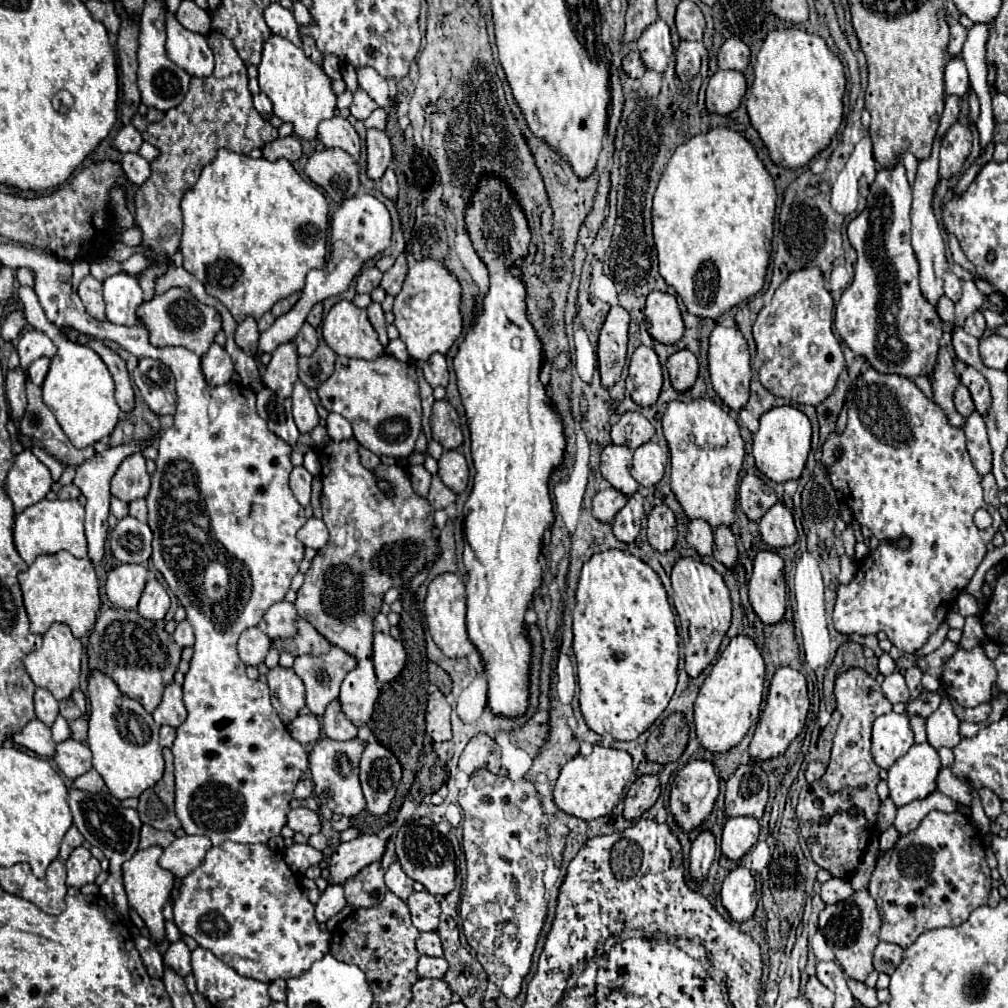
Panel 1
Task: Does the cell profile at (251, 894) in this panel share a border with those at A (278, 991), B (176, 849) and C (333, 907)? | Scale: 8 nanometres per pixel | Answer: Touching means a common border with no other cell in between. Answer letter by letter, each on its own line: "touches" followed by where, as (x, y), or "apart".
A: touches (278, 979)
B: touches (198, 865)
C: touches (315, 916)

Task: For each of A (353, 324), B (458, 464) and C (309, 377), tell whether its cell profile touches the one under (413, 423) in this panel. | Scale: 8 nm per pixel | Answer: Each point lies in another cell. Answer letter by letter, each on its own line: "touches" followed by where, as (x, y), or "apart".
A: touches (360, 357)
B: apart
C: touches (331, 373)

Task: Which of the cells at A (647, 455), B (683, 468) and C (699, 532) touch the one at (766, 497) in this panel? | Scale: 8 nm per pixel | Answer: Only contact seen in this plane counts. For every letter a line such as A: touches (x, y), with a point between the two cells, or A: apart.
A: apart
B: touches (736, 492)
C: apart

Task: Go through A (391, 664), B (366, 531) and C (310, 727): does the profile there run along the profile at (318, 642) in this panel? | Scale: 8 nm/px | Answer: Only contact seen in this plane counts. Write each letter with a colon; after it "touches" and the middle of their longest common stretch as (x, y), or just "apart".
A: apart
B: touches (317, 630)
C: apart

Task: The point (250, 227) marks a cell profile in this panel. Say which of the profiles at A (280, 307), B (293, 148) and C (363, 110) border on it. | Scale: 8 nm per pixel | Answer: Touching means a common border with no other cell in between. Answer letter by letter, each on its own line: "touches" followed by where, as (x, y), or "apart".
A: touches (283, 298)
B: touches (276, 159)
C: apart

